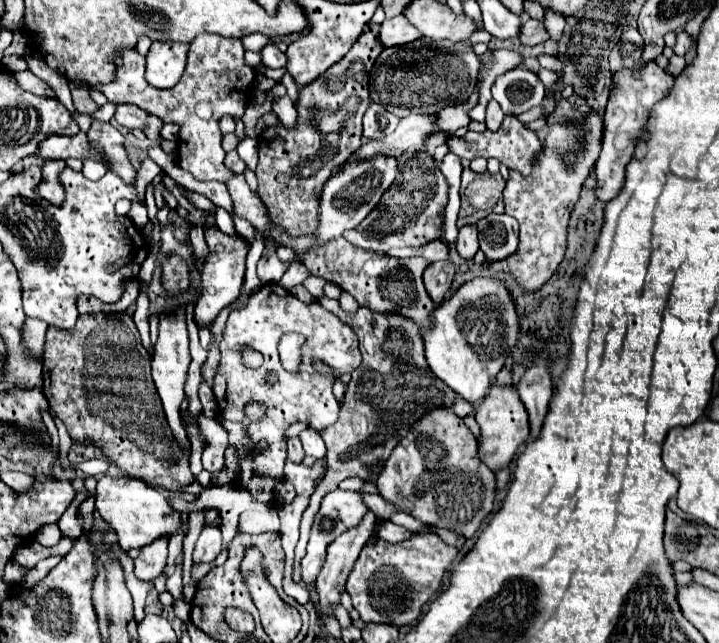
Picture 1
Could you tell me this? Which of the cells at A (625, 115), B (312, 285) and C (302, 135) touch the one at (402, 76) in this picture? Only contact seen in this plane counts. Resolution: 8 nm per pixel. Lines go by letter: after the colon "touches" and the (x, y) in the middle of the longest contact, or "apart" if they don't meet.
A: apart
B: apart
C: touches (369, 75)

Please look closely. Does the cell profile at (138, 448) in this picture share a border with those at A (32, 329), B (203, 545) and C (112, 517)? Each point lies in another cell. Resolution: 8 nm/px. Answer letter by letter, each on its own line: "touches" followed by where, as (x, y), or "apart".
A: touches (44, 344)
B: apart
C: touches (143, 481)

